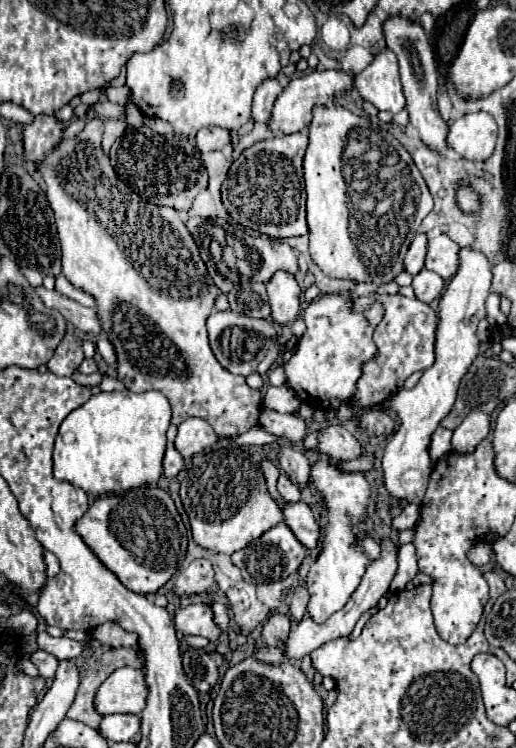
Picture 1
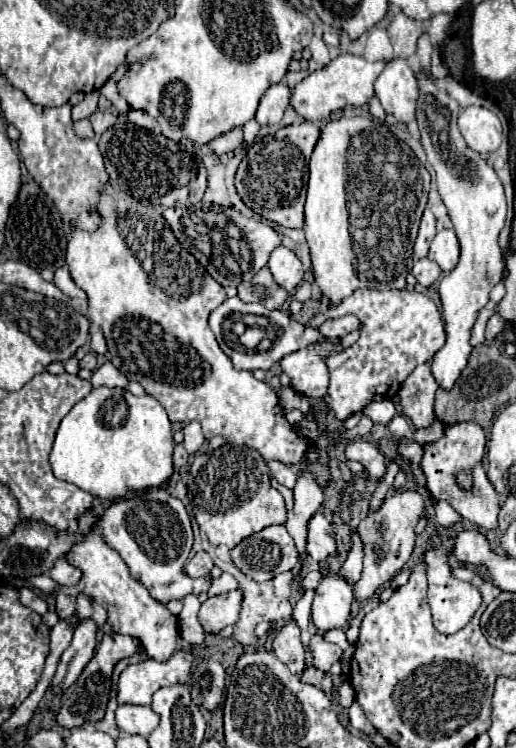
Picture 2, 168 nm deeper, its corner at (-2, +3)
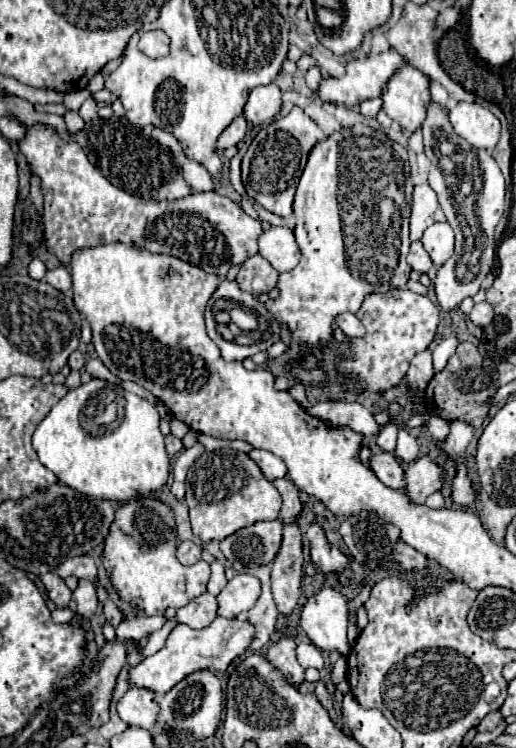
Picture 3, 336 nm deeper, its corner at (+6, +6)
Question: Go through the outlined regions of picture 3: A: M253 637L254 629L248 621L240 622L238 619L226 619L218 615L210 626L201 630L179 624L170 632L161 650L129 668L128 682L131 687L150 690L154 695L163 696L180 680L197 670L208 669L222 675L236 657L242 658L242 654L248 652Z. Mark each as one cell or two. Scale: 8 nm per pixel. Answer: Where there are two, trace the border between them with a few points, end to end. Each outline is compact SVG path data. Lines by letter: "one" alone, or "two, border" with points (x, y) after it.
A: one

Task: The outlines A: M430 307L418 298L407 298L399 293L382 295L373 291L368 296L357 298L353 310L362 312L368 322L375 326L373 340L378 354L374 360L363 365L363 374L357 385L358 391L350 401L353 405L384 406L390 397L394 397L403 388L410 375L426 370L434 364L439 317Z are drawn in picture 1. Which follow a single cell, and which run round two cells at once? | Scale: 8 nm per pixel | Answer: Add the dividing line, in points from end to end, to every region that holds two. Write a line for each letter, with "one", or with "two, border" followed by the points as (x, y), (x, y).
A: two, border (363, 313), (375, 300), (382, 304), (382, 317), (375, 326)

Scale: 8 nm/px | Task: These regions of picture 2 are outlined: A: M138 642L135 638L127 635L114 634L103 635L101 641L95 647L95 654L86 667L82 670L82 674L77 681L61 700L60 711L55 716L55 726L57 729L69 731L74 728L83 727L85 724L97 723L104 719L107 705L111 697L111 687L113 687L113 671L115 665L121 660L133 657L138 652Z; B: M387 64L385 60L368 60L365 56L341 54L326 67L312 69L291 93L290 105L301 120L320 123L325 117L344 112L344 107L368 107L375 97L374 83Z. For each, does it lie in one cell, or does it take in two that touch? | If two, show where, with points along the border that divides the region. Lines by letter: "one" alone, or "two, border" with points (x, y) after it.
A: one
B: one

